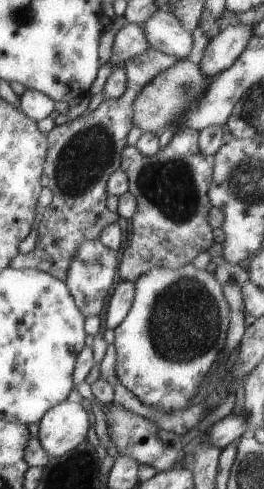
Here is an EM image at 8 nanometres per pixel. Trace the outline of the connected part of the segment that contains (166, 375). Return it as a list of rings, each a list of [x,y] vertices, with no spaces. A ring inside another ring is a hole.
[[[191,263],[188,265],[182,265],[178,269],[168,269],[168,267],[156,267],[156,269],[150,269],[148,273],[144,273],[142,277],[138,277],[134,281],[134,303],[130,313],[126,315],[126,319],[117,325],[113,330],[115,333],[114,347],[116,348],[116,366],[115,371],[117,373],[117,379],[120,379],[120,383],[127,387],[140,401],[142,405],[152,405],[152,407],[158,407],[160,411],[178,411],[178,409],[188,409],[191,405],[191,399],[200,392],[203,387],[203,382],[208,375],[214,369],[217,363],[217,357],[223,351],[223,347],[226,343],[226,335],[228,335],[228,327],[230,327],[230,306],[227,302],[224,291],[222,291],[222,285],[218,283],[216,275],[206,271],[204,269],[196,269]]]

